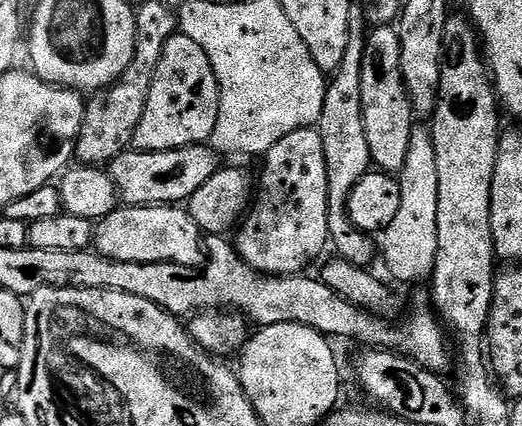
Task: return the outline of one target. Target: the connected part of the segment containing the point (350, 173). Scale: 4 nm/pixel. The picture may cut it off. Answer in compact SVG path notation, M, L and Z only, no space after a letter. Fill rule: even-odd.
M352 45L345 49L345 58L342 59L341 65L330 76L327 92L325 93L325 109L321 109L321 117L317 124L317 130L321 137L321 145L325 145L325 169L327 170L327 220L329 221L329 239L336 247L338 258L346 259L353 266L370 268L371 262L377 259L377 243L371 239L372 236L366 231L358 231L353 225L353 221L347 212L349 205L349 197L353 193L353 189L357 185L357 181L361 181L361 177L365 177L368 171L372 170L371 154L369 153L369 141L365 141L365 121L361 112L361 69L363 68L363 48L359 45ZM343 83L348 83L347 91L351 94L351 99L347 99L343 103L343 107L347 111L355 112L355 115L331 115L332 108L335 107L335 98L343 99L347 95L347 91L343 88Z

